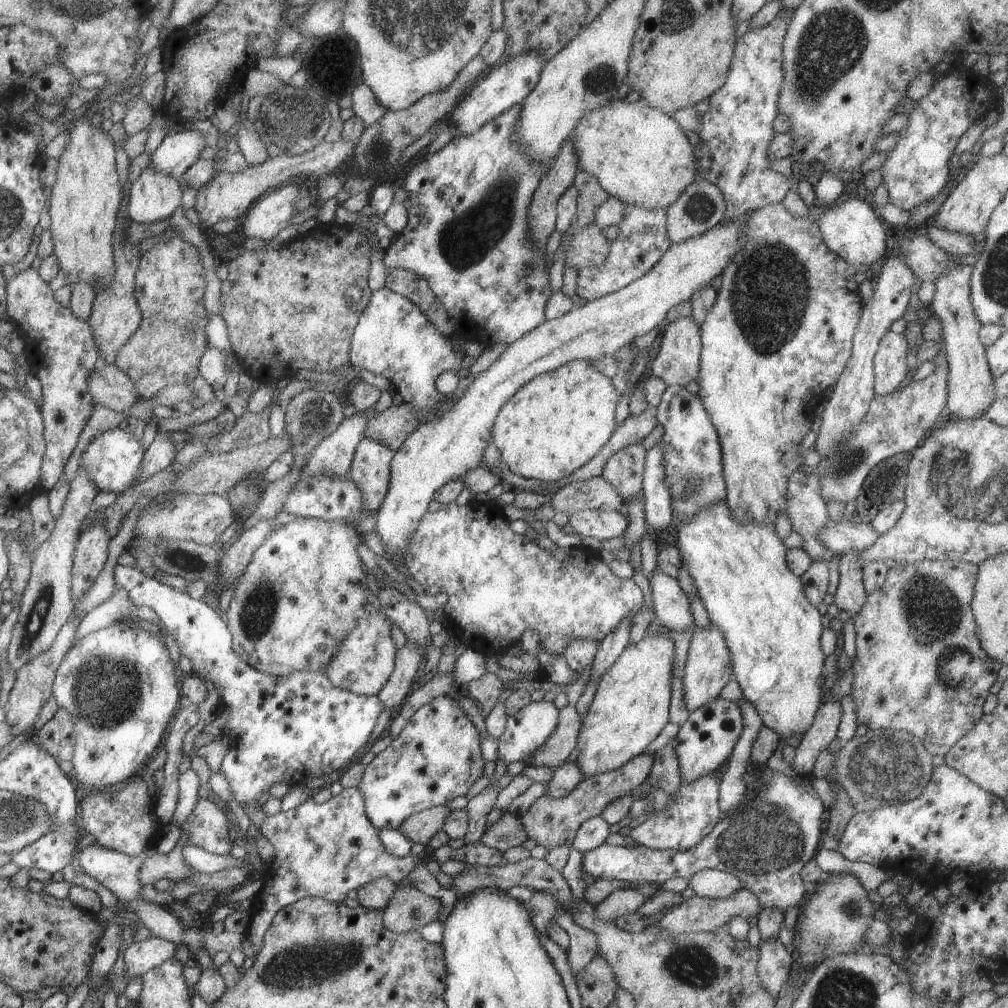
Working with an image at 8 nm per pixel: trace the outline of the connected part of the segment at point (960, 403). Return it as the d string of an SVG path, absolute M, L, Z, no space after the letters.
M955 264L944 276L934 281L935 297L930 308L943 323L943 346L949 366L947 378L947 405L950 416L958 419L979 419L996 400L994 378L990 372L985 346L979 332L981 322L976 318L971 300L971 276L973 266Z

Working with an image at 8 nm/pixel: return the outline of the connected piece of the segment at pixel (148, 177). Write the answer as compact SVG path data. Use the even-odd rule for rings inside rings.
M150 165L132 183L128 198L130 220L148 224L164 221L182 204L182 185L176 178L160 174Z

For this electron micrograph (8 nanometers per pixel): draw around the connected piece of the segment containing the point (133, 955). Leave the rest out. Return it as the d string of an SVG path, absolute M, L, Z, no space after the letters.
M154 936L150 940L134 941L122 954L126 979L142 977L145 972L159 964L174 959L176 949L177 946L173 942Z

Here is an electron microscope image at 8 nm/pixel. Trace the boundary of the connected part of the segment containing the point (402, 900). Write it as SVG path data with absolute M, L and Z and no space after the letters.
M405 885L404 887L397 887L392 895L390 902L383 908L383 922L387 928L395 933L409 933L412 931L419 931L428 923L442 919L441 905L439 898L432 898L414 885Z

